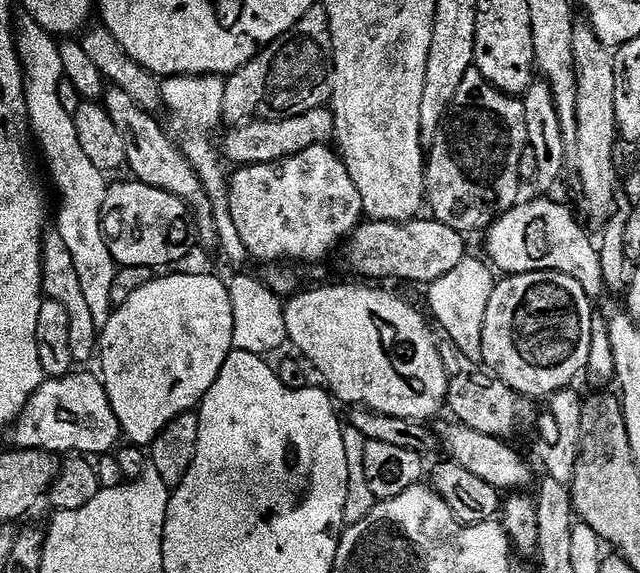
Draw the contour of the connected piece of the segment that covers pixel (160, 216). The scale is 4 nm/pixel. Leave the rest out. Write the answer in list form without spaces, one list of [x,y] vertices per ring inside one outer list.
[[[143,181],[112,184],[103,204],[103,238],[120,266],[160,267],[179,261],[193,241],[193,218],[180,197]]]

